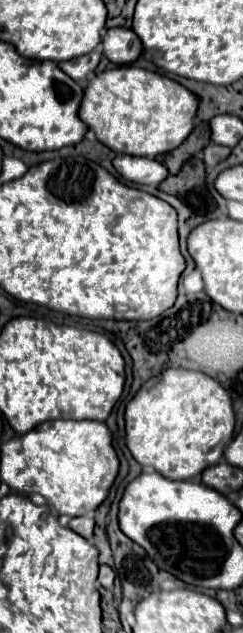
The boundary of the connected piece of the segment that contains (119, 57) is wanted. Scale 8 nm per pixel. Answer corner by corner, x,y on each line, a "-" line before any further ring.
109,28
103,34
103,54
113,64
131,64
139,58
143,44
131,28

